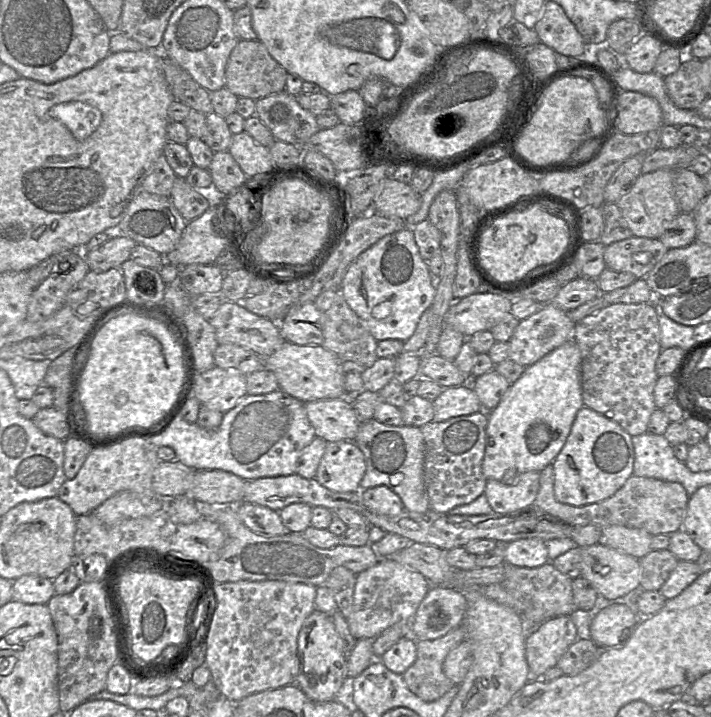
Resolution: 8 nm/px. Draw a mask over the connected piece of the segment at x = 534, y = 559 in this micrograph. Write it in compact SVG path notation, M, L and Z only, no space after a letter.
M523 538L505 545L505 562L518 567L536 568L549 562L546 541Z

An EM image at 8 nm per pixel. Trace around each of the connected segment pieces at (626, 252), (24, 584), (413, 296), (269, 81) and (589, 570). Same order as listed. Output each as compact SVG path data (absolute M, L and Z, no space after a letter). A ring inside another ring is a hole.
M632 236L606 246L604 261L607 268L629 272L640 279L646 277L668 250L660 239Z
M23 575L12 583L12 600L25 604L46 604L55 595L53 579Z
M412 228L385 235L363 251L348 267L340 293L377 341L407 341L436 294L436 280L419 253Z
M239 40L231 51L225 69L225 88L238 97L258 100L285 91L288 72L270 55L266 46L256 40Z
M597 543L582 547L580 576L597 591L602 600L614 600L640 585L639 559Z

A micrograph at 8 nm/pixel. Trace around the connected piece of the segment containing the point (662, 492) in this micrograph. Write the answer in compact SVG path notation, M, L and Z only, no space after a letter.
M549 464L540 471L540 487L533 505L573 527L621 525L643 529L654 536L658 534L671 535L682 529L689 498L686 489L680 483L633 474L614 495L603 501L579 507L564 504L555 498L554 468Z

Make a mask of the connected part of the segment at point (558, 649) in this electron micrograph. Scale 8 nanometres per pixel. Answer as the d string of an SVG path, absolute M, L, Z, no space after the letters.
M571 616L554 617L528 630L525 654L531 679L540 679L549 668L556 666L577 639L577 628Z

